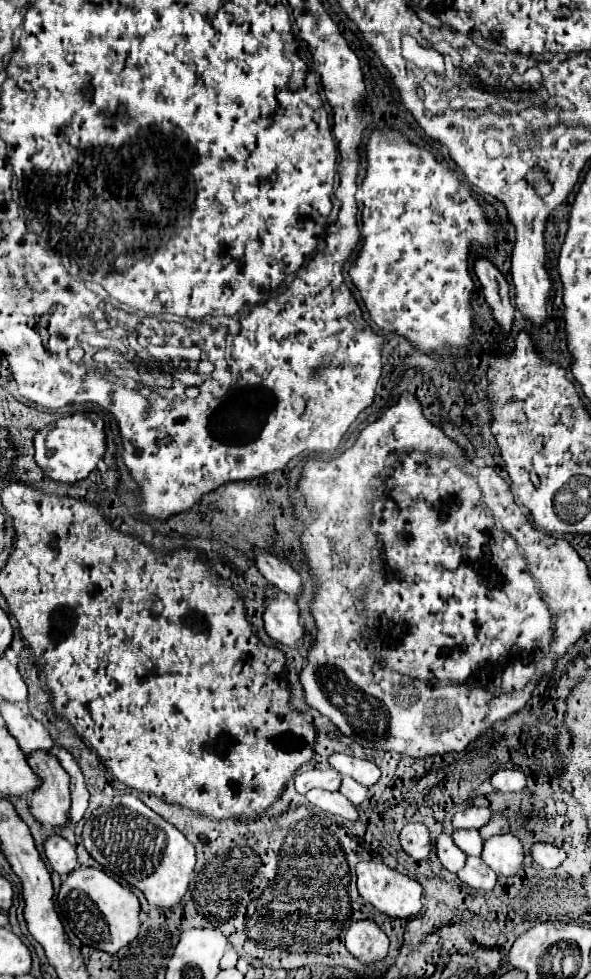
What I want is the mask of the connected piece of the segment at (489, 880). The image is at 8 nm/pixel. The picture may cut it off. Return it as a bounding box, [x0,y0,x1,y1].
[456,857,496,891]

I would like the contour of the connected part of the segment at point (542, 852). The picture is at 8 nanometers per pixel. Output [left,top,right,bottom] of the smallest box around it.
[532,843,566,869]

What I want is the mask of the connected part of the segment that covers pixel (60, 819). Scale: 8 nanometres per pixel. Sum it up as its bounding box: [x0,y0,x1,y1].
[28,753,70,829]

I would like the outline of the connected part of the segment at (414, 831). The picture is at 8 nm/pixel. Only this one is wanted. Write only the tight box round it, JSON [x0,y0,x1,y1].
[400,823,430,861]

